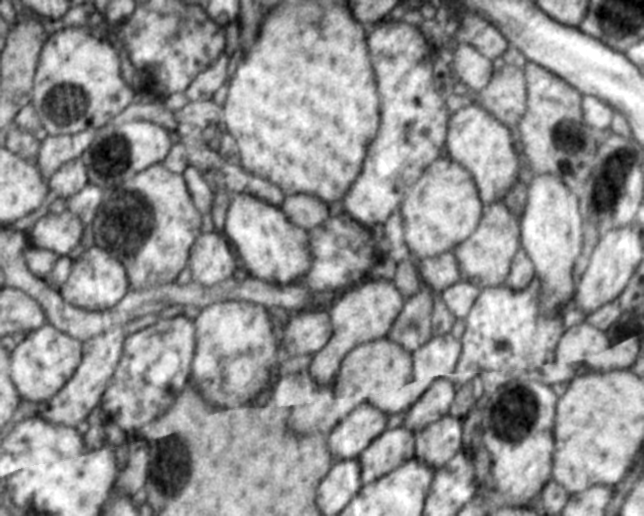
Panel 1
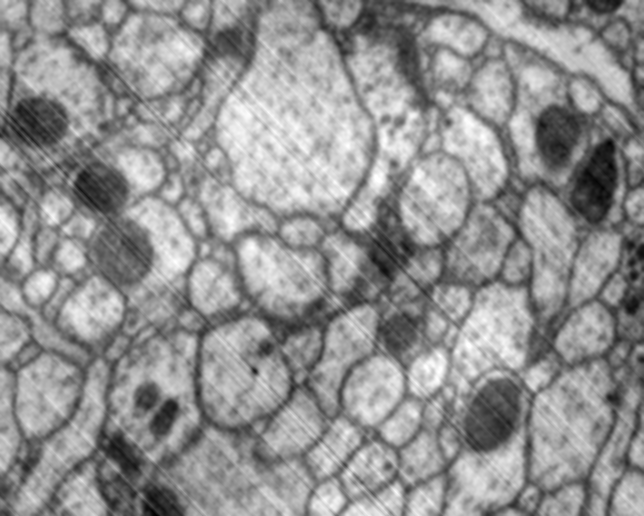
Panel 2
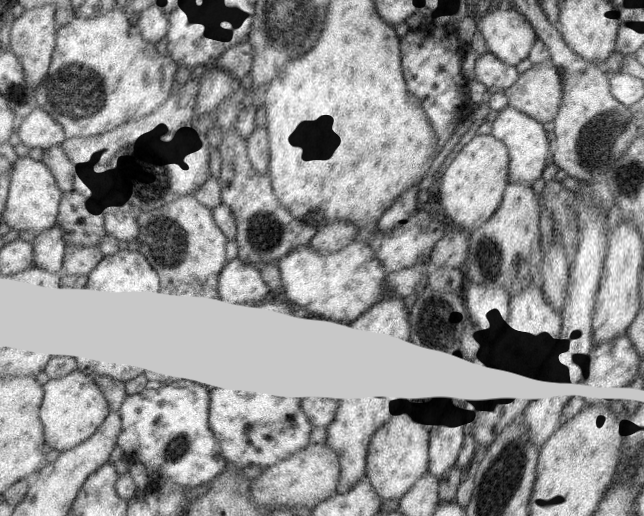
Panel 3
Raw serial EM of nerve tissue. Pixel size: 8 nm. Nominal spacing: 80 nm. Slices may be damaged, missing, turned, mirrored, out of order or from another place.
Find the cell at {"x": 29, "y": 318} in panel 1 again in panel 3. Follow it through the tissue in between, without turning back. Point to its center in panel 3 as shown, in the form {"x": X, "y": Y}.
{"x": 25, "y": 356}

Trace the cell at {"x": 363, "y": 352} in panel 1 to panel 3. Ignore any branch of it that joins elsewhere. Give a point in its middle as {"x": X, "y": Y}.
{"x": 397, "y": 459}

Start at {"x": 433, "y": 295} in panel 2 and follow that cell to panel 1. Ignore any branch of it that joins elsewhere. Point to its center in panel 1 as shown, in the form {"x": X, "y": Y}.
{"x": 459, "y": 299}

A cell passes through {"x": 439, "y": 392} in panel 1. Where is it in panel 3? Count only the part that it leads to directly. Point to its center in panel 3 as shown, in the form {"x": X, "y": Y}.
{"x": 419, "y": 503}

